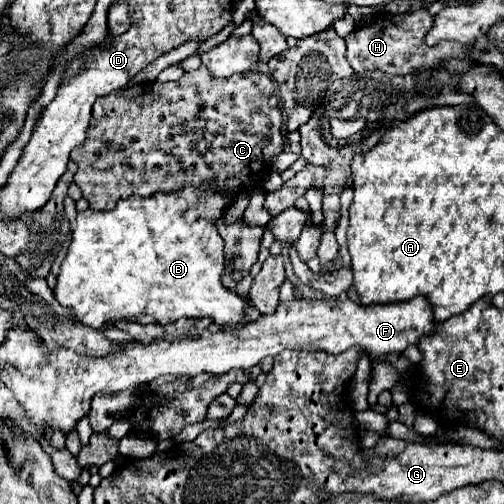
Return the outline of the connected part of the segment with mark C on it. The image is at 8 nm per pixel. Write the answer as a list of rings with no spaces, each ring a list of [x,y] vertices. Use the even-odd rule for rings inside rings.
[[[201,64],[201,68],[185,72],[177,82],[143,82],[97,100],[85,144],[77,146],[71,156],[79,164],[75,182],[91,210],[113,210],[119,200],[133,194],[153,196],[155,192],[177,192],[183,184],[219,180],[219,192],[227,190],[233,196],[223,210],[227,212],[241,192],[261,188],[269,176],[271,168],[267,166],[287,144],[283,124],[285,118],[277,84],[267,74],[253,70],[229,78],[215,78]]]

